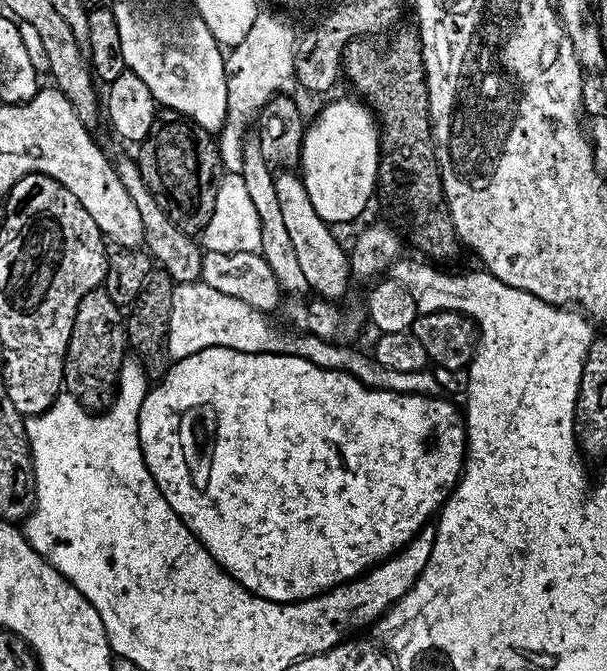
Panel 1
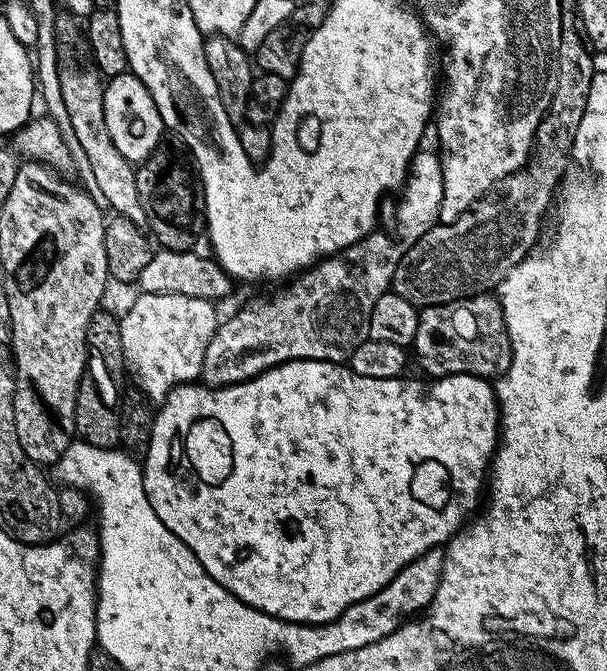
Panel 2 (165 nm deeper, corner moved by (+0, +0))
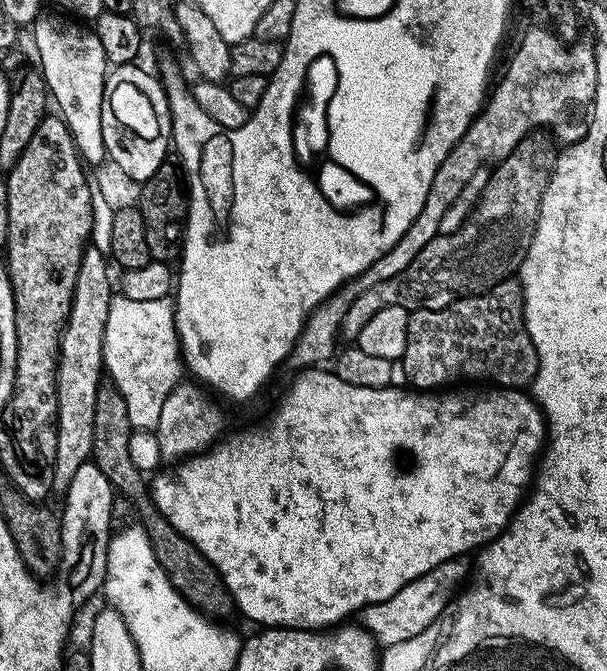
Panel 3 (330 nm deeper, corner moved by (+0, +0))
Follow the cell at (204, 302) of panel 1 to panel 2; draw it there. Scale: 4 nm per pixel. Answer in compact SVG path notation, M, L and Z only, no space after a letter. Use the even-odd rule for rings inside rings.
M143 293L128 308L125 316L119 317L122 334L122 350L127 371L136 375L135 383L141 392L152 402L163 402L170 389L177 384L195 381L206 358L206 348L210 338L214 338L218 327L216 320L217 305L211 300L184 297L174 293Z

